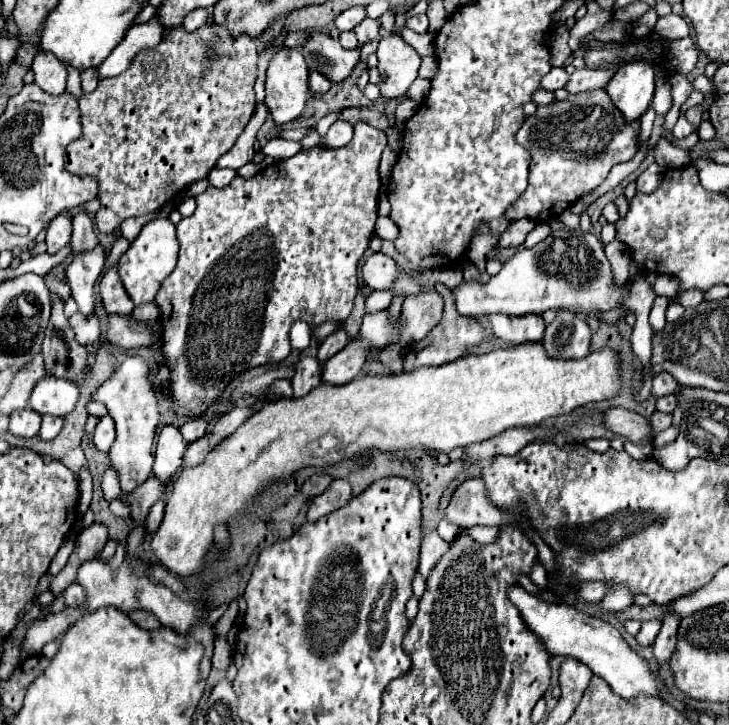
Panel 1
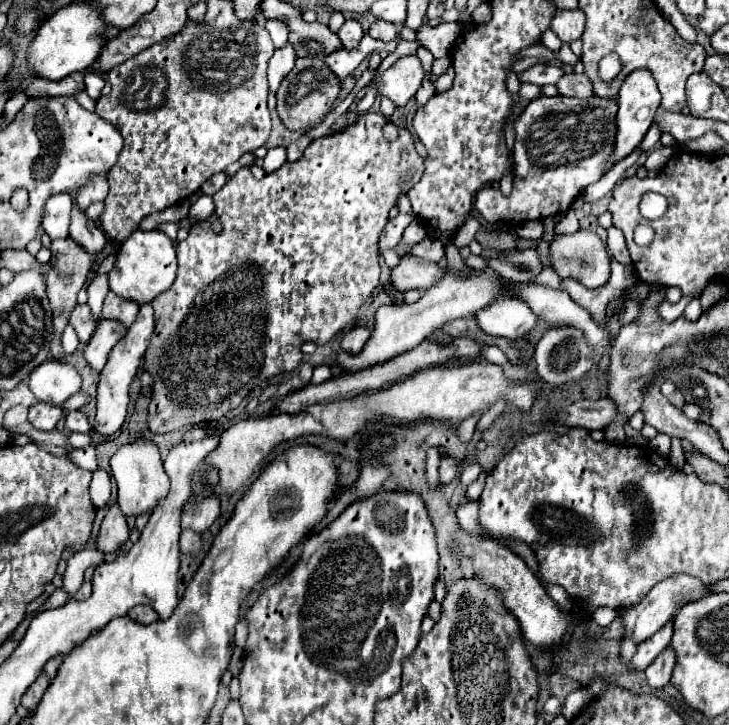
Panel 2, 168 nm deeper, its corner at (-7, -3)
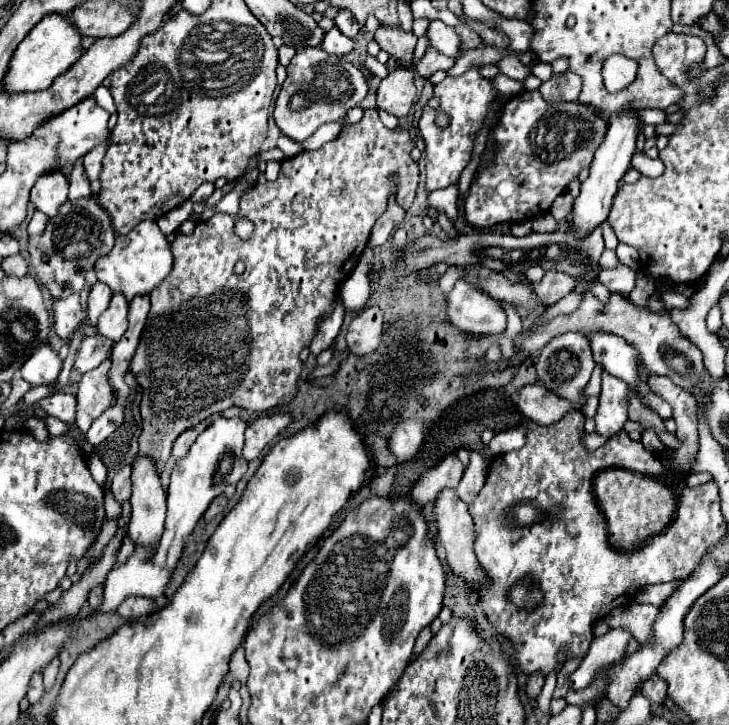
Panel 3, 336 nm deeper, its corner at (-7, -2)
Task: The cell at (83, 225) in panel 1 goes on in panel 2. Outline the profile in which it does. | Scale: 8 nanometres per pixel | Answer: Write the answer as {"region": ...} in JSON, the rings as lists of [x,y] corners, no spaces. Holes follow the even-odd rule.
{"region":[[[94,175],[94,179],[88,181],[88,183],[82,187],[82,191],[76,193],[76,203],[78,203],[82,209],[86,209],[92,201],[104,201],[106,193],[108,193],[108,181],[106,181],[104,177]]]}

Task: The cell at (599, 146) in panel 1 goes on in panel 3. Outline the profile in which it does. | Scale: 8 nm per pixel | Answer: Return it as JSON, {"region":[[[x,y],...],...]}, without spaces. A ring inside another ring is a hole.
{"region":[[[538,90],[534,92],[522,92],[514,96],[502,110],[500,124],[496,126],[496,144],[498,154],[492,166],[478,172],[478,176],[472,180],[468,196],[464,200],[464,212],[466,220],[472,226],[490,228],[494,224],[502,222],[524,222],[532,220],[538,214],[544,214],[550,210],[552,202],[564,194],[570,186],[570,182],[592,162],[594,152],[604,142],[608,130],[608,122],[592,110],[586,104],[578,102],[546,102],[542,100],[542,94]]]}

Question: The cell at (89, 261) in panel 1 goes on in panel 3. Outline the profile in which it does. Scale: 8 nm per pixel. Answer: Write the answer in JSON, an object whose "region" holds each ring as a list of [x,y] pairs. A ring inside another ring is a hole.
{"region":[[[78,160],[78,162],[74,164],[72,174],[70,174],[70,200],[80,200],[80,198],[88,200],[90,196],[92,196],[92,192],[90,192],[90,182],[88,182],[88,178],[86,178],[86,174],[84,174],[82,162]]]}

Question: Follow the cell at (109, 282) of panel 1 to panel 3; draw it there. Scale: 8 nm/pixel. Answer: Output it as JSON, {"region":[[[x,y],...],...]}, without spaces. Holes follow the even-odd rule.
{"region":[[[114,294],[110,306],[98,320],[98,334],[118,342],[128,328],[128,300],[122,294]]]}

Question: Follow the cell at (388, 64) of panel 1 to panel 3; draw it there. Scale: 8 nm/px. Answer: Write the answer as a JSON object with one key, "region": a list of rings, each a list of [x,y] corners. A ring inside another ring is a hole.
{"region":[[[398,64],[398,68],[392,70],[378,86],[378,108],[398,118],[406,116],[416,96],[414,76],[416,76],[416,70],[412,66]]]}

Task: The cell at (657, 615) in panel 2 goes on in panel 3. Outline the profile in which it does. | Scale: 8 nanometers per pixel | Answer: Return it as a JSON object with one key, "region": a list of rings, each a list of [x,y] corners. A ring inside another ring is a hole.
{"region":[[[614,628],[608,630],[604,636],[594,638],[590,644],[590,652],[584,656],[582,664],[570,676],[570,688],[572,690],[586,688],[602,666],[610,662],[620,662],[630,640],[634,640],[634,636],[626,628]]]}

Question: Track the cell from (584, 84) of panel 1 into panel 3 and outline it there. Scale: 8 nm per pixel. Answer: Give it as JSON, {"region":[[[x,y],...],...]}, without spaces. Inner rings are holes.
{"region":[[[566,70],[562,74],[552,74],[550,80],[542,82],[540,92],[546,102],[574,102],[578,100],[578,94],[582,90],[582,78],[574,74],[572,70]]]}

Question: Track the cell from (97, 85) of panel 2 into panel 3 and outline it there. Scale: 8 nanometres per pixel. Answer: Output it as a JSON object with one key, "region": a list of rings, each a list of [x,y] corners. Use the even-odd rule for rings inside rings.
{"region":[[[98,86],[98,88],[96,88],[96,92],[94,92],[94,98],[96,98],[98,106],[102,106],[104,110],[108,110],[110,114],[114,114],[114,112],[116,112],[116,106],[114,106],[114,102],[112,102],[112,96],[110,96],[108,88]]]}

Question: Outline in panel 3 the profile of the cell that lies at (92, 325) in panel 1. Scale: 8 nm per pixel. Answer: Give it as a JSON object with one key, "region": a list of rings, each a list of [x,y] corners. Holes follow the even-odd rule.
{"region":[[[70,294],[64,300],[54,300],[54,328],[60,338],[68,340],[72,332],[82,324],[82,318],[84,308],[78,294]]]}

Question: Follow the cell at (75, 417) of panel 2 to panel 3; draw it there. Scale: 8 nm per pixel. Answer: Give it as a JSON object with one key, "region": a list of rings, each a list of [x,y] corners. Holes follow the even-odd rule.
{"region":[[[110,360],[102,362],[96,370],[82,376],[78,384],[78,406],[76,406],[76,426],[86,432],[88,426],[112,404],[112,390],[108,386]]]}

